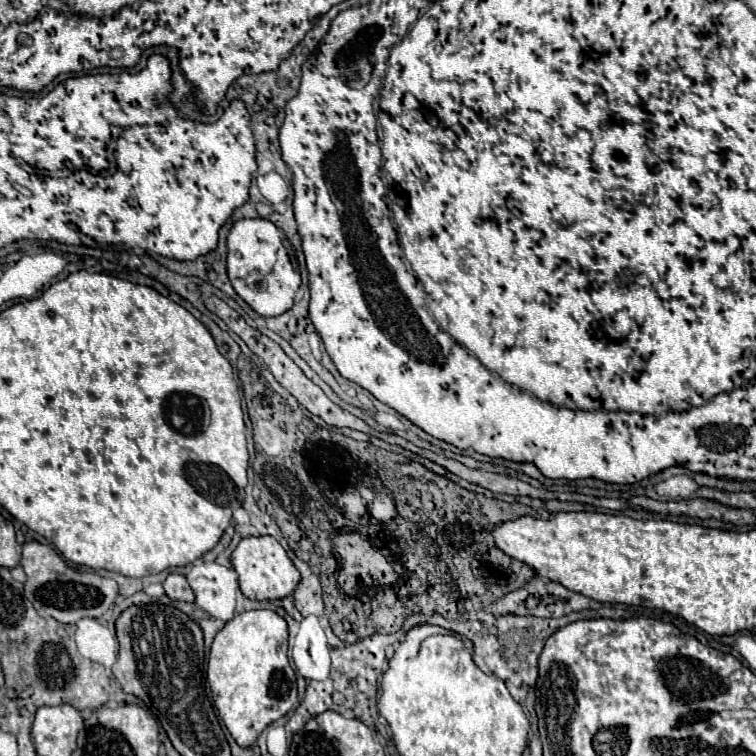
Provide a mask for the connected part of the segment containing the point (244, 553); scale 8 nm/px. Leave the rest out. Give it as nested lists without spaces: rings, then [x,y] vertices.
[[[271,536],[243,538],[231,554],[231,566],[239,574],[241,592],[249,600],[277,600],[277,598],[291,596],[301,578],[299,570],[293,566],[291,558],[283,550],[283,546]]]

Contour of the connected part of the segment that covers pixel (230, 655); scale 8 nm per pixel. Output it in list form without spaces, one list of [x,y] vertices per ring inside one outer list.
[[[249,610],[243,614],[237,614],[233,620],[229,620],[223,630],[217,632],[211,652],[208,657],[206,681],[211,686],[211,694],[215,700],[215,706],[235,738],[235,742],[241,748],[249,748],[255,744],[259,734],[275,720],[283,718],[295,704],[297,704],[297,680],[295,672],[289,666],[287,660],[287,622],[283,616],[279,616],[273,610]]]

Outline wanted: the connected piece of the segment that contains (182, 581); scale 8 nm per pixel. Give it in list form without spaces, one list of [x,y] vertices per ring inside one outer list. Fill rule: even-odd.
[[[171,572],[167,576],[167,580],[163,582],[163,586],[165,586],[165,594],[171,600],[185,600],[185,602],[193,602],[195,600],[195,594],[193,594],[191,586],[187,586],[187,578],[183,574]]]

